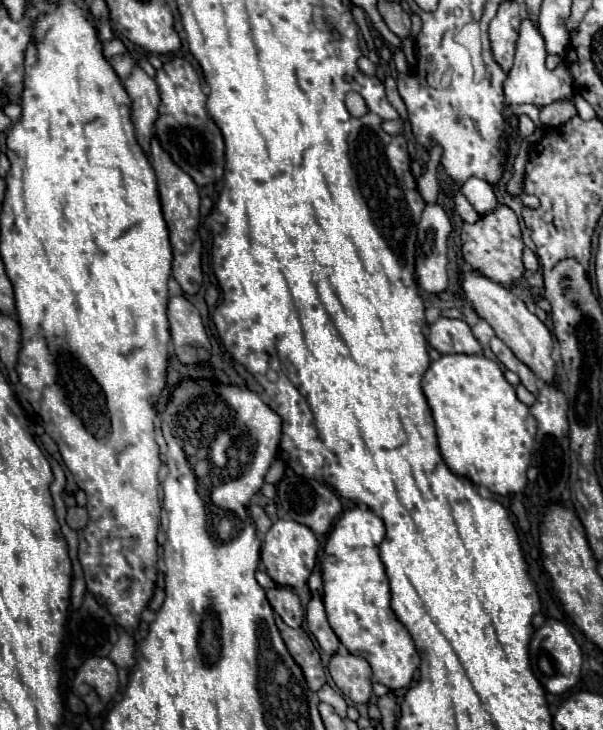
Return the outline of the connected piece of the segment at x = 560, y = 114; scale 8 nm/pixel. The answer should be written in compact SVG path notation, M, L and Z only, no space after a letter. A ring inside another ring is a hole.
M553 102L549 106L543 106L541 108L541 126L545 130L551 130L551 128L557 128L561 126L563 122L567 122L571 116L575 116L575 106L571 102Z

